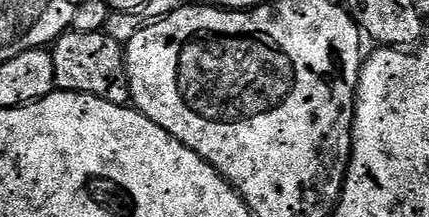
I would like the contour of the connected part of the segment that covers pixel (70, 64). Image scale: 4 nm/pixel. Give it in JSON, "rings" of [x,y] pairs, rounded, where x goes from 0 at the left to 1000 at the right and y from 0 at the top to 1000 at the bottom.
{"rings":[[[242,143],[175,147],[149,152],[117,230],[131,415],[149,429],[205,429],[219,447],[247,447],[270,475],[294,470],[301,447],[301,323],[289,212]]]}

